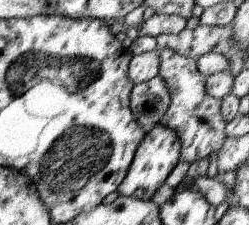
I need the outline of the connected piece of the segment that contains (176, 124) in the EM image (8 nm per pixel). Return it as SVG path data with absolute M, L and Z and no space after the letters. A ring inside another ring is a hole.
M164 45L157 50L160 62L159 76L167 83L170 96L169 108L160 122L163 126L169 126L169 130L177 132L177 136L181 138L181 162L193 164L203 158L209 161L227 138L226 122L221 114L222 99L212 97L204 89L206 76L199 72L196 59L175 51L170 45Z

